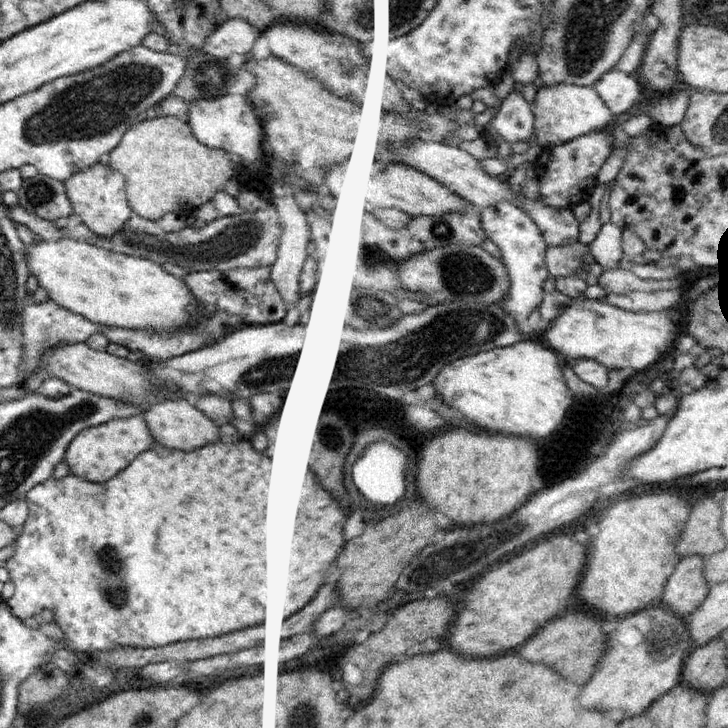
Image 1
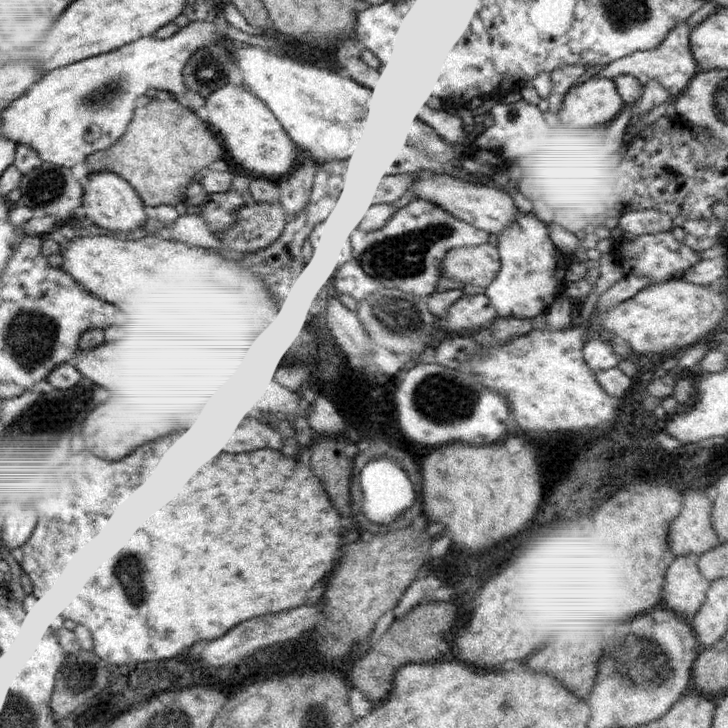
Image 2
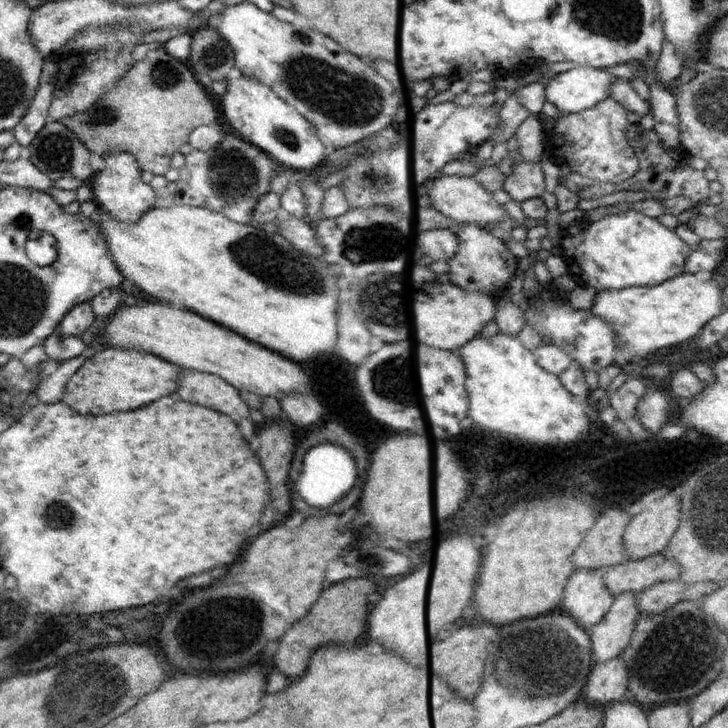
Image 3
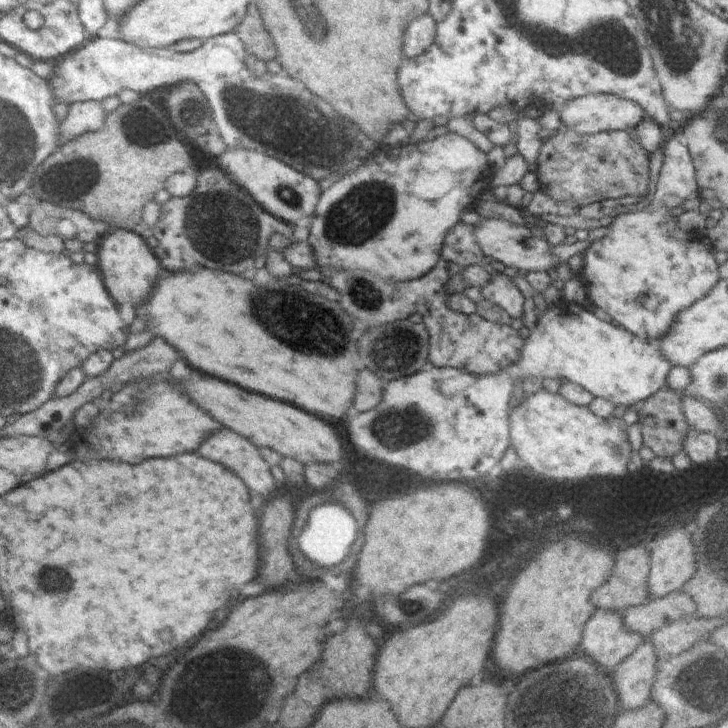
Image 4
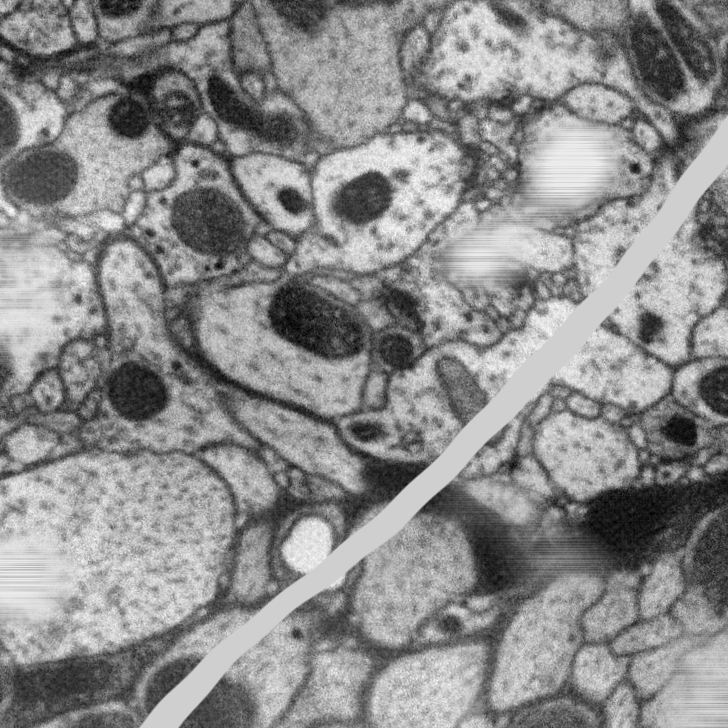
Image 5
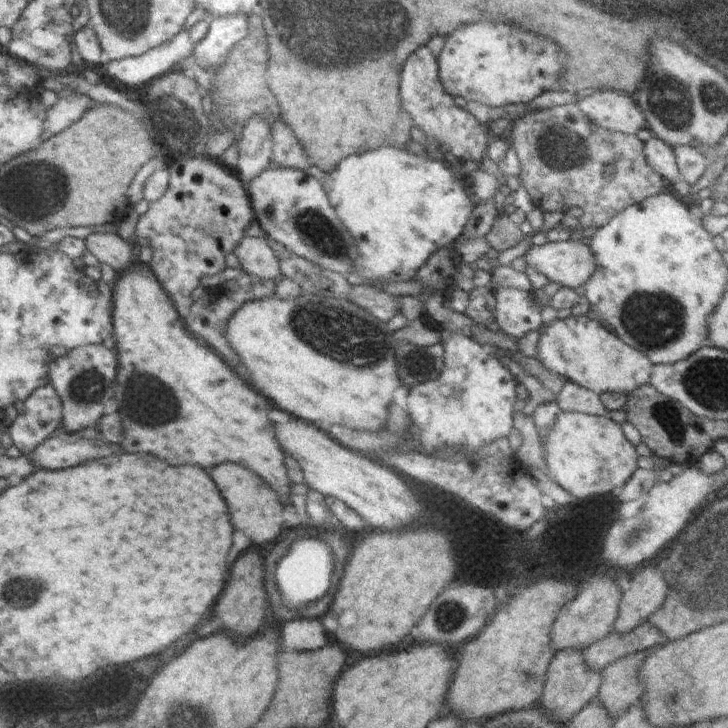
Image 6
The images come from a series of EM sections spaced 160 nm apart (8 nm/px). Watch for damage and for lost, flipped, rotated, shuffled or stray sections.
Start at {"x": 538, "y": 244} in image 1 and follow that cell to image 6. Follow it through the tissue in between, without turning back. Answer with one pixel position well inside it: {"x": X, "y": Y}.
{"x": 516, "y": 312}

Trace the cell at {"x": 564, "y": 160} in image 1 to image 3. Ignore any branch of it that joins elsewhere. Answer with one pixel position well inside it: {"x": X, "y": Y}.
{"x": 526, "y": 182}

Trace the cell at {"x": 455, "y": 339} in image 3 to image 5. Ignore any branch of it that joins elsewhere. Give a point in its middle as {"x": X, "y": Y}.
{"x": 441, "y": 312}

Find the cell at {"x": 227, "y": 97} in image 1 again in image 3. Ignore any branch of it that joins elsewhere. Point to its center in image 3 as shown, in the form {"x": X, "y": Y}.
{"x": 255, "y": 112}

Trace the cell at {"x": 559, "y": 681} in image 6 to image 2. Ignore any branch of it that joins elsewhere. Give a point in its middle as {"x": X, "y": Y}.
{"x": 686, "y": 587}

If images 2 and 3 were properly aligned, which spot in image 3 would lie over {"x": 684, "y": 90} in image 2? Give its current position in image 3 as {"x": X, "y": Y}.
{"x": 661, "y": 88}

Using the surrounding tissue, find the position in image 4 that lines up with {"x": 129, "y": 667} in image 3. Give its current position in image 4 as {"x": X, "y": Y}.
{"x": 159, "y": 720}

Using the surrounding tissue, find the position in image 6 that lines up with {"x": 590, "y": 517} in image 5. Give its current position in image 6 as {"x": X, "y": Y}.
{"x": 583, "y": 510}

